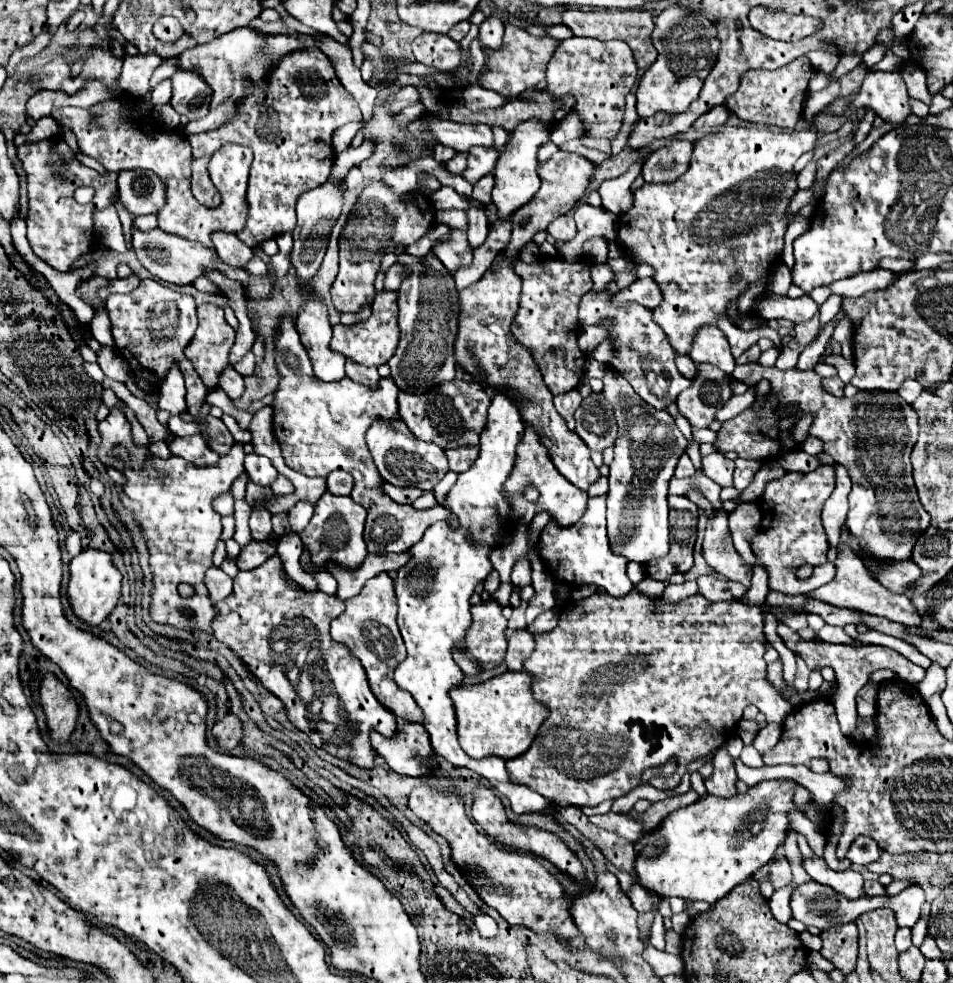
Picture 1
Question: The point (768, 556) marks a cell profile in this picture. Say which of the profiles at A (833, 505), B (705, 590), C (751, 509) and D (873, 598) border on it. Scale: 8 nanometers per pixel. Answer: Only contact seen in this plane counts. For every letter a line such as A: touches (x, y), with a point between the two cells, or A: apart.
A: touches (824, 503)
B: apart
C: touches (759, 529)
D: touches (825, 583)

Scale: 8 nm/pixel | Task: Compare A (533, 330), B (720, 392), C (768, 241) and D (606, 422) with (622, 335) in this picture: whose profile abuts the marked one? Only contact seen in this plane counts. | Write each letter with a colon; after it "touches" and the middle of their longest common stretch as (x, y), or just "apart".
A: touches (578, 306)
B: touches (680, 392)
C: touches (663, 332)
D: apart

